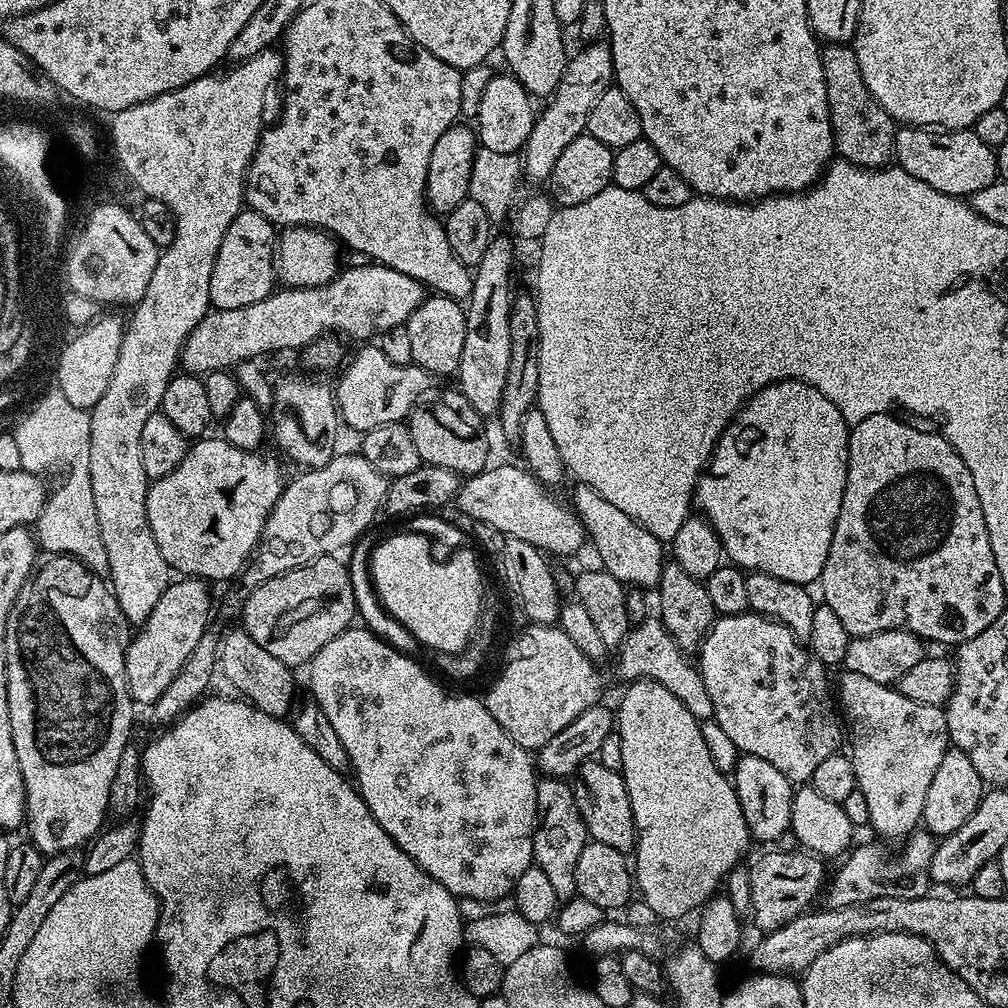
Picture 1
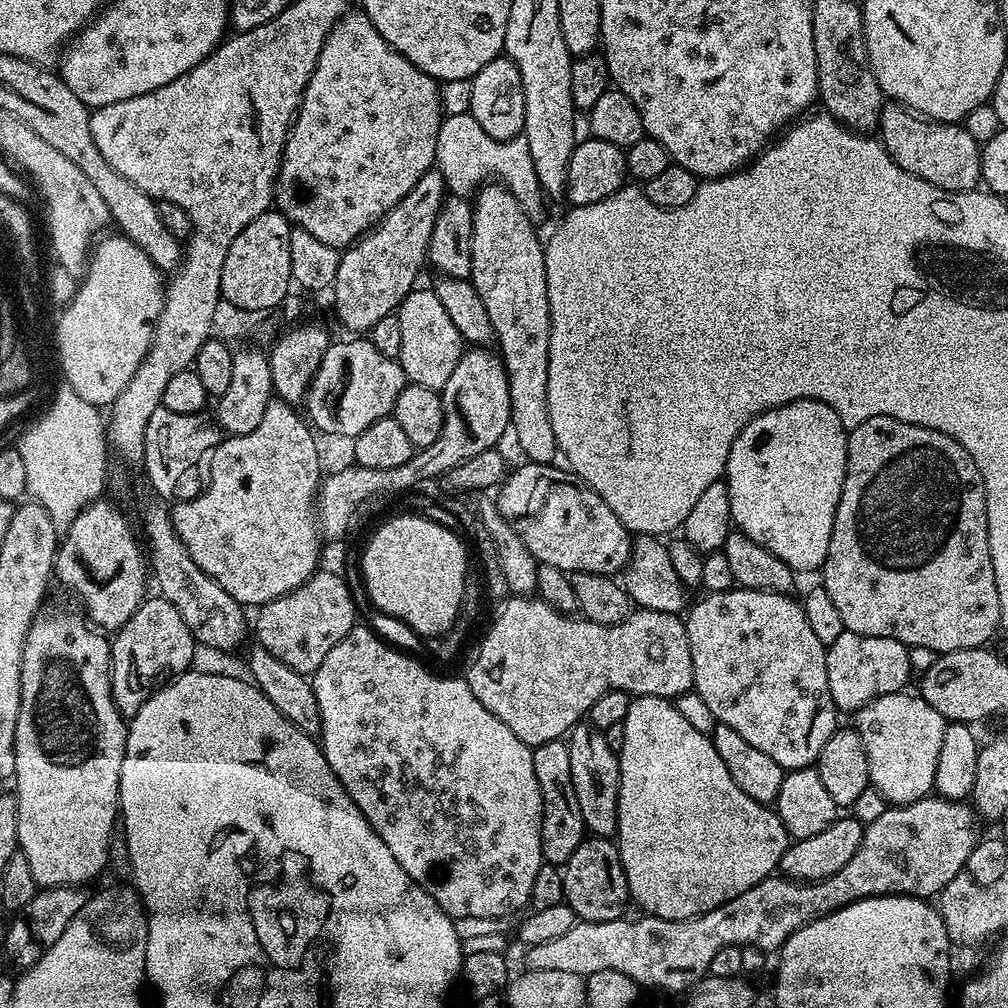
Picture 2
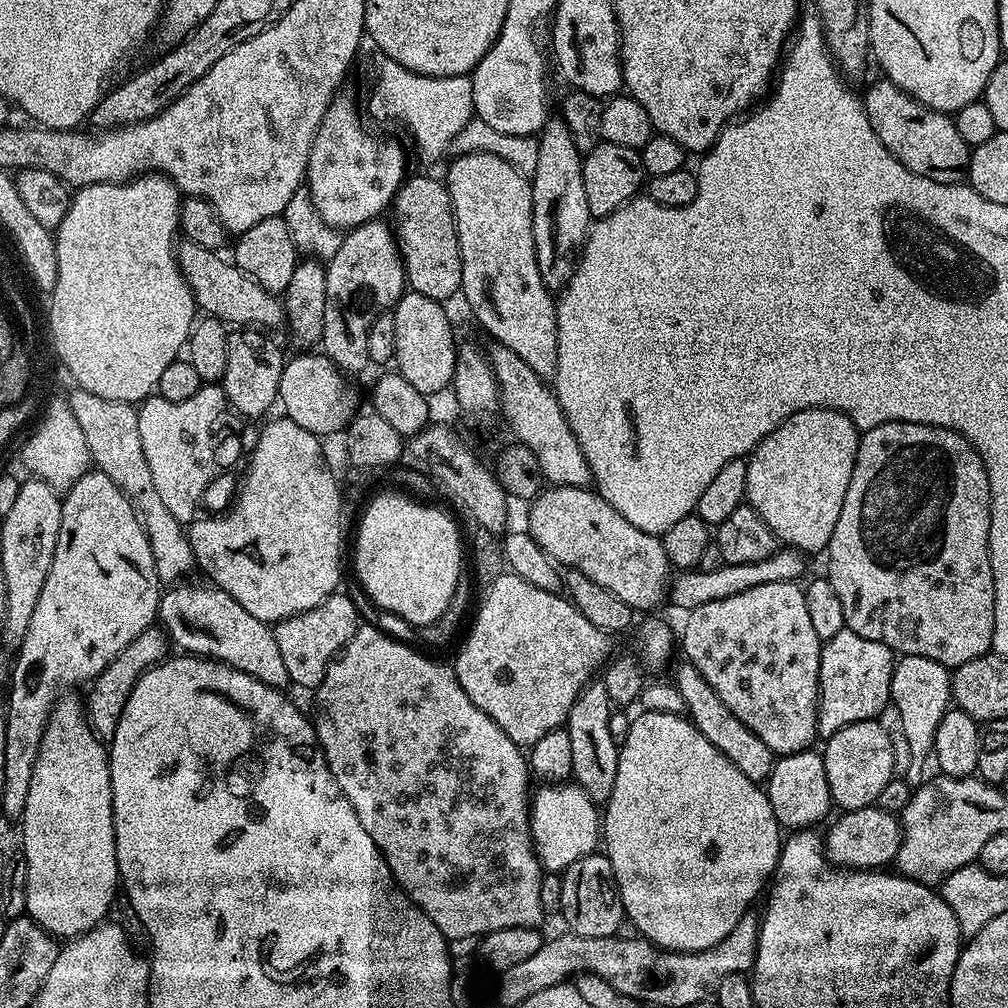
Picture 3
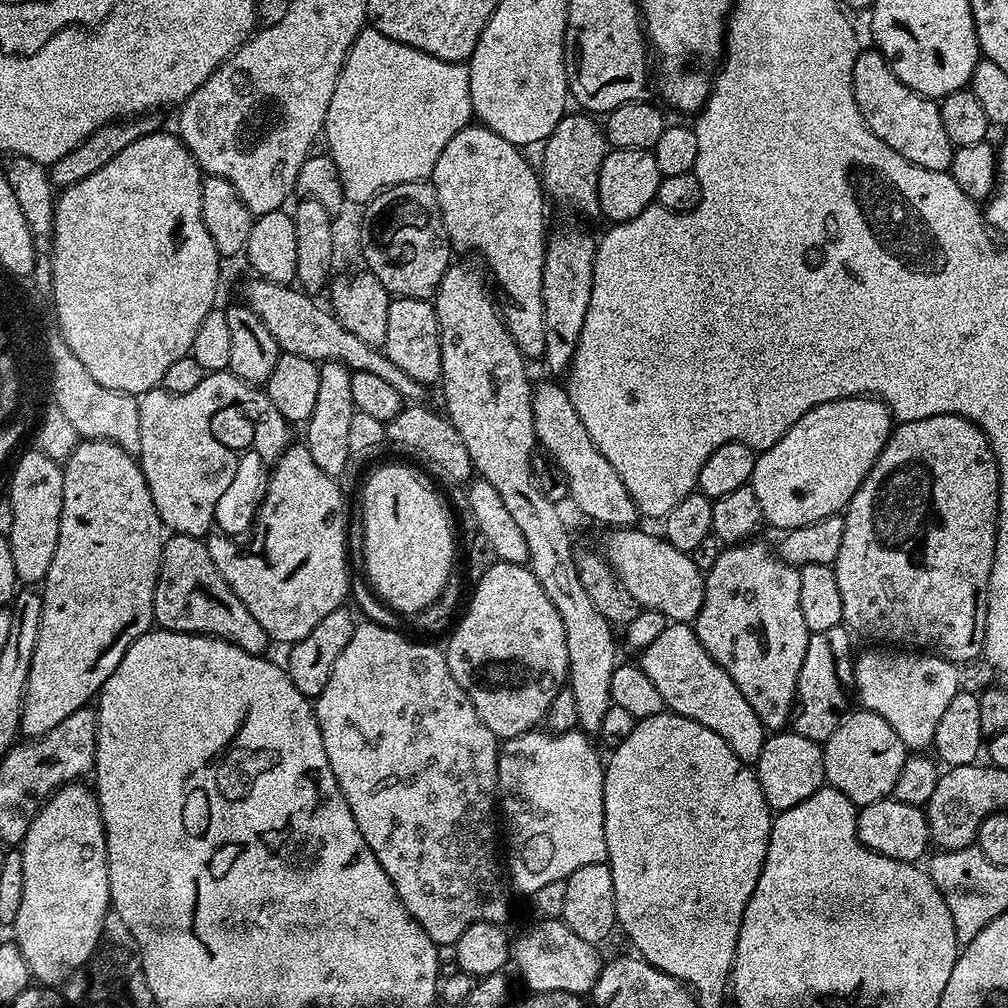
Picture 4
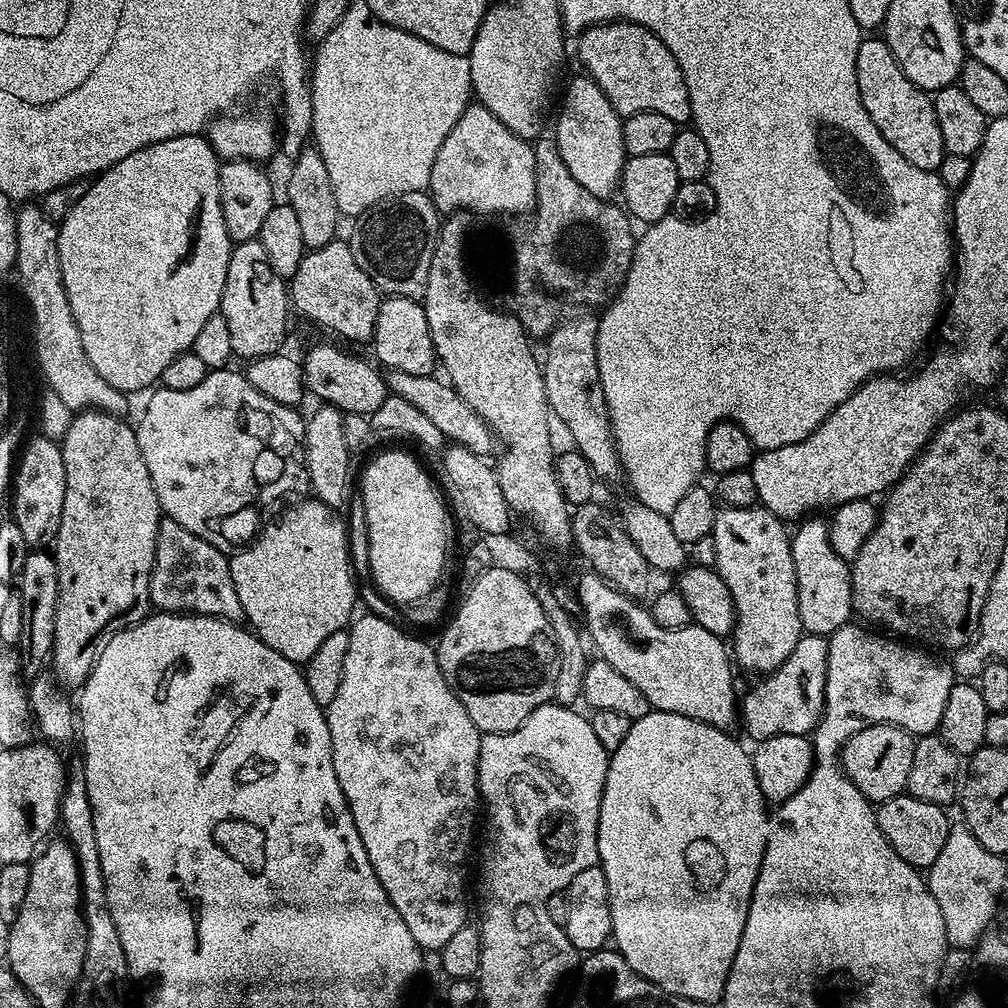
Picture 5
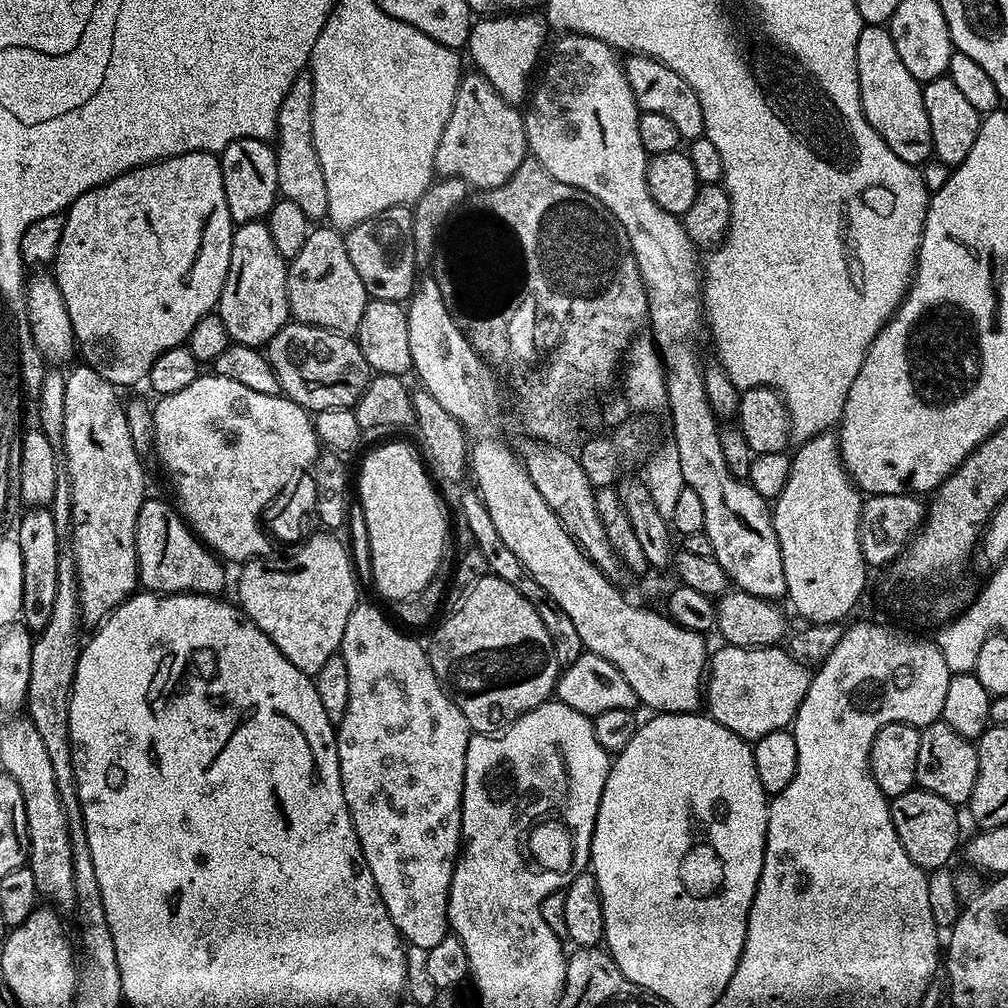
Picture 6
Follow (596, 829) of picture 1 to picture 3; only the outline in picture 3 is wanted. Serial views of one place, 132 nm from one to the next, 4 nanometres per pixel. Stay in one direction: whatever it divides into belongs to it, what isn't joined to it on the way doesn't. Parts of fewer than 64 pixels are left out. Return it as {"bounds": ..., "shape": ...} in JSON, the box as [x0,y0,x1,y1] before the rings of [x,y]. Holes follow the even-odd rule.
{"bounds":[566,682,620,806],"shape":[[[589,682],[578,694],[566,721],[574,758],[571,779],[598,806],[607,805],[614,790],[614,778],[618,778],[620,749],[610,738],[609,731],[609,721],[613,711],[604,683]]]}

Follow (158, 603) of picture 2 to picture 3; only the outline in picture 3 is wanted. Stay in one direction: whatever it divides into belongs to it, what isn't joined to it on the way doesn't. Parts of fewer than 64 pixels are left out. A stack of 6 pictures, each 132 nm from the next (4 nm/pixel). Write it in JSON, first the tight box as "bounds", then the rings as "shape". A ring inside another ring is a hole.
{"bounds":[86,627,170,741],"shape":[[[150,627],[142,634],[138,634],[138,638],[134,638],[134,642],[130,642],[130,646],[126,646],[126,650],[122,650],[122,654],[118,654],[118,658],[114,658],[114,662],[110,662],[106,670],[102,670],[96,679],[91,681],[87,689],[89,692],[88,700],[86,699],[86,715],[92,731],[101,740],[111,741],[122,710],[132,693],[132,687],[136,685],[136,679],[148,668],[161,663],[169,655],[168,648],[170,649],[170,641],[167,635],[159,627]]]}

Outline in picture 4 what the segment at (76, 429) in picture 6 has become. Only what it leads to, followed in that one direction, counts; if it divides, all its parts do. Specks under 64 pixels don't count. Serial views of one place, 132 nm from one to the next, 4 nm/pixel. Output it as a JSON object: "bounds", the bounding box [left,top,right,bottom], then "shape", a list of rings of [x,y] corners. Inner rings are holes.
{"bounds":[20,439,166,737],"shape":[[[81,439],[68,456],[62,486],[62,518],[58,550],[42,581],[42,618],[38,642],[34,642],[30,674],[24,683],[24,707],[20,709],[20,732],[25,737],[44,736],[62,718],[85,707],[114,674],[126,650],[154,624],[154,590],[160,577],[166,529],[154,506],[150,486],[133,453],[112,440]]]}

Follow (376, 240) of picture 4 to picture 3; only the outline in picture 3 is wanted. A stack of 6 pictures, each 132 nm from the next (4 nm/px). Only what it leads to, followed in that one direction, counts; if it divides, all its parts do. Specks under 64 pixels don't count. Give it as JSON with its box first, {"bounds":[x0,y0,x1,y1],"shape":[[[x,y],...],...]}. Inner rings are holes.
{"bounds":[390,175,462,302],"shape":[[[409,175],[396,192],[390,205],[390,213],[396,219],[394,231],[400,245],[400,255],[404,258],[404,279],[407,287],[418,294],[426,294],[426,298],[434,298],[448,302],[452,295],[461,291],[462,258],[458,250],[458,234],[456,219],[452,209],[452,199],[448,193],[448,185],[443,179],[435,180],[432,176]]]}

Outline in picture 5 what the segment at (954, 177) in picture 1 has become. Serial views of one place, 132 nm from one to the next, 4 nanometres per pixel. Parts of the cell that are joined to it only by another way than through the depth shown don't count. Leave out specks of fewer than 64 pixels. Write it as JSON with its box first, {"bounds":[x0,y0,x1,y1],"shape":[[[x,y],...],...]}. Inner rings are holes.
{"bounds":[856,39,946,172],"shape":[[[861,39],[856,73],[862,106],[866,106],[866,114],[870,114],[870,122],[878,126],[882,138],[886,138],[886,142],[890,142],[890,146],[894,146],[894,150],[898,150],[898,154],[910,162],[910,166],[918,166],[918,170],[927,172],[939,170],[946,153],[942,130],[938,130],[938,114],[934,114],[932,96],[906,78],[884,39]]]}

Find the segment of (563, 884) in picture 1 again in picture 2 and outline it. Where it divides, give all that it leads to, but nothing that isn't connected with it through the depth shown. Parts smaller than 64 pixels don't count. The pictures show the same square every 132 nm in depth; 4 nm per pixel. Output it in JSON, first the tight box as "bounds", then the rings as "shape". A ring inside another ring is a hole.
{"bounds":[532,739,586,866],"shape":[[[563,739],[542,742],[532,748],[534,758],[534,775],[538,778],[538,786],[542,794],[542,854],[550,864],[562,866],[578,850],[578,846],[586,839],[586,829],[582,822],[582,810],[578,810],[578,797],[574,794],[574,777],[570,775],[570,750]]]}

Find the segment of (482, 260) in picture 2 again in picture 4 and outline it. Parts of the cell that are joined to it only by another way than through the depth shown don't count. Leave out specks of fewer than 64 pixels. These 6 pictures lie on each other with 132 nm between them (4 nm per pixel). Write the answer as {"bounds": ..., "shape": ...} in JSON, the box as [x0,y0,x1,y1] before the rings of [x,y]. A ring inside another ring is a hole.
{"bounds":[430,126,546,358],"shape":[[[469,126],[464,128],[458,134],[454,134],[454,138],[450,138],[450,142],[446,142],[446,150],[442,150],[442,154],[438,158],[438,162],[434,166],[434,170],[432,171],[432,175],[430,177],[430,183],[434,186],[434,190],[438,194],[438,206],[440,207],[440,213],[442,214],[442,218],[444,219],[444,225],[446,226],[446,234],[448,235],[448,240],[453,246],[453,249],[457,253],[460,252],[477,252],[478,255],[481,256],[482,259],[488,263],[487,271],[490,273],[492,271],[491,279],[494,281],[496,279],[496,284],[500,287],[500,296],[498,292],[498,300],[499,303],[502,305],[502,315],[504,317],[504,325],[506,326],[506,330],[510,330],[510,334],[514,338],[514,342],[518,346],[518,350],[525,356],[525,358],[532,358],[532,356],[536,356],[536,358],[543,357],[544,351],[546,350],[546,322],[544,321],[544,311],[542,310],[542,266],[544,265],[544,246],[546,243],[546,228],[544,232],[544,200],[546,201],[546,193],[544,191],[544,185],[542,183],[541,177],[538,175],[537,169],[536,172],[532,169],[532,164],[530,161],[527,160],[526,157],[523,156],[525,154],[519,147],[511,144],[505,138],[499,137],[498,134],[494,132],[492,129],[485,128],[483,126]]]}

